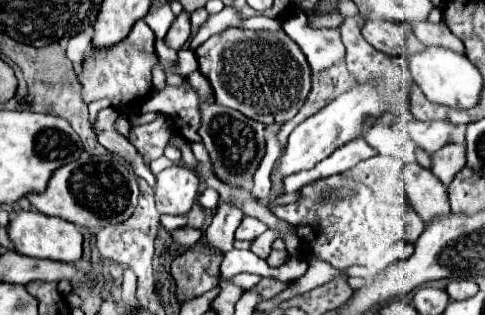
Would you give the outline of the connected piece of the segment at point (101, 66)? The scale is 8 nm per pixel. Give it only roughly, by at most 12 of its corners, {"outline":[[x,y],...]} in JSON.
{"outline":[[140,19],[128,39],[92,47],[78,73],[84,103],[116,109],[152,93],[158,63]]}

